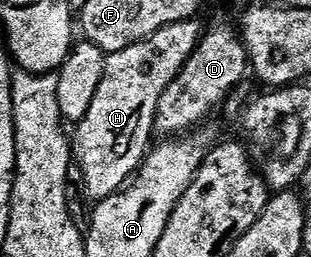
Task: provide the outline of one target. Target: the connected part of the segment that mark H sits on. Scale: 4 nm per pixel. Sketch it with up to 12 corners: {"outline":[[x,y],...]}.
{"outline":[[192,18],[107,55],[72,155],[94,201],[123,190],[160,97],[203,39]]}

